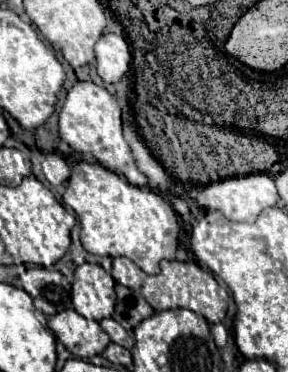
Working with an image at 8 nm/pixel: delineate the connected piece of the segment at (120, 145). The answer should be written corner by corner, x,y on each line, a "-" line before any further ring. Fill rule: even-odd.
79,81
67,89
65,103
59,111
59,137
77,153
93,155
99,165
105,169
123,175
133,185
147,185
147,177
137,169
135,159
121,131
121,111
115,97
91,81

